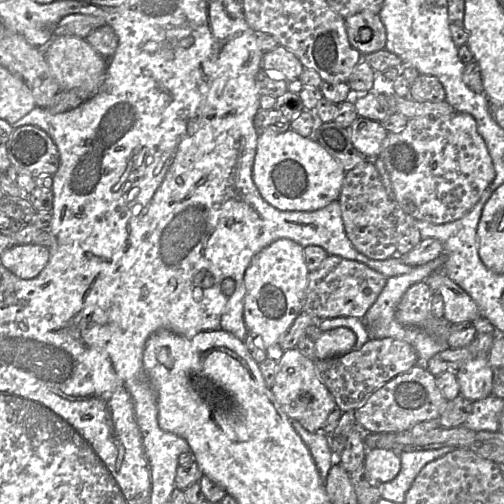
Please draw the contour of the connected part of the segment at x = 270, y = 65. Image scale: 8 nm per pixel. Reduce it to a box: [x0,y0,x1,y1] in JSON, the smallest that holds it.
[261,45,304,82]

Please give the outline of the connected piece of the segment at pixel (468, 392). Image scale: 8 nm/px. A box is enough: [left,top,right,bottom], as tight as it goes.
[456,358,495,402]

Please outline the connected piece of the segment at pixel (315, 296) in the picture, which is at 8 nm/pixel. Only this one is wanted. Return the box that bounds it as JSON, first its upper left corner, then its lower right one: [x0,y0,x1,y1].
[302,255,388,320]

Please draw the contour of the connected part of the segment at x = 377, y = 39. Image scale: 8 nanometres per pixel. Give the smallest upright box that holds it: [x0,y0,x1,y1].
[345,12,387,55]

